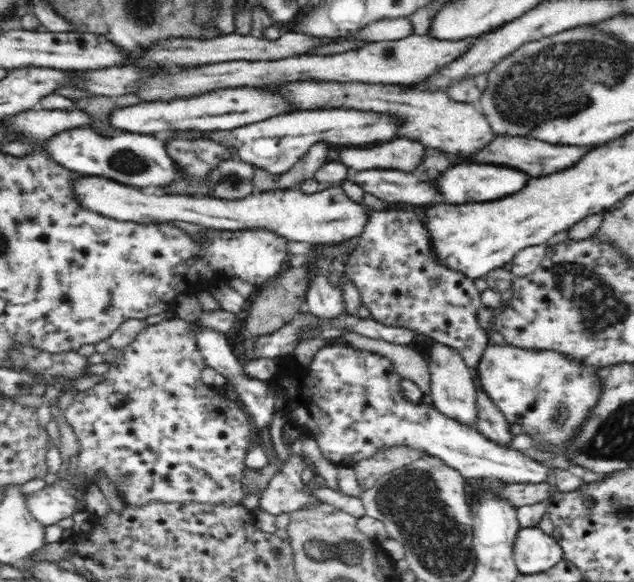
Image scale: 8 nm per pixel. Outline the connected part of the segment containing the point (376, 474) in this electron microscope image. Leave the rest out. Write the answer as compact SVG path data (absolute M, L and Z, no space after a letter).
M384 446L374 456L362 459L353 466L362 490L372 488L382 476L390 476L396 469L416 462L421 451L408 446Z

